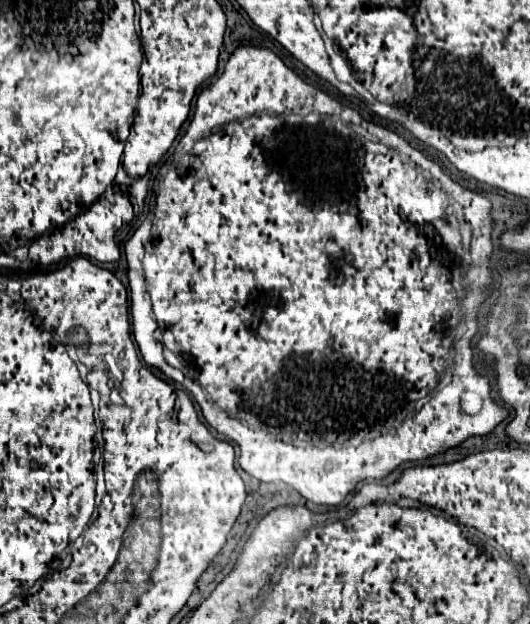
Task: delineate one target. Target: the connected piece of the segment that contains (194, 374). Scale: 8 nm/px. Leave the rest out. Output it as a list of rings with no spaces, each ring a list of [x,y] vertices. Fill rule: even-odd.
[[[242,46],[238,48],[226,62],[224,66],[224,72],[206,88],[198,94],[198,100],[196,100],[196,108],[194,108],[194,116],[192,116],[192,122],[186,130],[186,134],[182,136],[182,140],[178,142],[176,146],[176,152],[172,156],[172,168],[168,170],[168,174],[164,176],[164,182],[160,186],[160,192],[158,192],[158,198],[156,198],[156,208],[154,208],[154,214],[156,214],[156,220],[154,220],[154,226],[152,226],[152,238],[150,242],[146,244],[146,250],[144,250],[144,242],[146,242],[146,236],[150,234],[142,234],[142,228],[126,242],[126,258],[128,258],[128,280],[130,280],[130,298],[132,298],[132,308],[134,306],[150,306],[152,312],[154,312],[154,318],[156,318],[156,324],[160,326],[162,334],[158,332],[158,336],[164,336],[164,346],[174,352],[178,358],[182,358],[182,370],[175,368],[169,364],[166,364],[165,378],[174,380],[177,384],[182,384],[188,392],[192,392],[194,400],[198,402],[200,410],[202,410],[202,416],[206,418],[206,422],[218,432],[218,434],[224,434],[228,440],[234,440],[240,448],[240,458],[238,458],[238,464],[242,466],[242,470],[246,470],[250,476],[262,480],[262,482],[284,482],[288,486],[292,486],[294,490],[298,490],[306,500],[314,502],[314,504],[326,504],[326,506],[338,506],[354,488],[360,480],[366,480],[366,478],[384,478],[392,468],[396,468],[398,464],[402,462],[416,462],[416,460],[424,460],[424,458],[430,458],[446,448],[452,448],[452,446],[458,446],[462,440],[470,438],[470,436],[482,436],[482,434],[488,434],[494,430],[494,426],[498,422],[502,422],[506,418],[506,410],[496,404],[492,400],[490,380],[487,375],[478,376],[476,374],[474,355],[474,348],[472,349],[472,339],[478,333],[478,324],[476,321],[466,321],[467,325],[470,325],[470,329],[463,335],[460,340],[456,340],[453,343],[452,351],[457,354],[452,365],[449,367],[446,378],[442,376],[444,372],[444,358],[446,358],[446,352],[448,352],[448,346],[452,342],[452,336],[446,334],[446,328],[448,326],[454,326],[458,324],[458,312],[460,312],[460,296],[464,296],[462,292],[462,280],[464,280],[464,274],[466,274],[466,268],[468,264],[474,264],[468,268],[468,294],[462,302],[464,310],[466,312],[472,312],[482,300],[488,299],[496,288],[496,281],[493,277],[490,267],[492,266],[491,257],[494,253],[494,247],[492,243],[492,218],[490,218],[490,202],[478,194],[470,194],[468,190],[464,190],[462,186],[454,184],[448,176],[444,176],[440,172],[440,166],[434,164],[432,160],[428,160],[422,152],[414,150],[406,140],[402,140],[398,134],[378,126],[378,124],[372,124],[372,122],[366,122],[356,110],[348,108],[348,106],[342,106],[338,100],[330,98],[326,92],[322,92],[320,88],[304,82],[294,70],[290,70],[272,50],[268,48],[256,48],[256,46]],[[460,220],[468,226],[468,232],[470,232],[470,238],[468,242],[464,240],[462,242],[462,234],[460,234]],[[464,392],[480,392],[484,404],[482,404],[482,410],[478,414],[464,414],[462,408],[460,408],[460,396]]]

